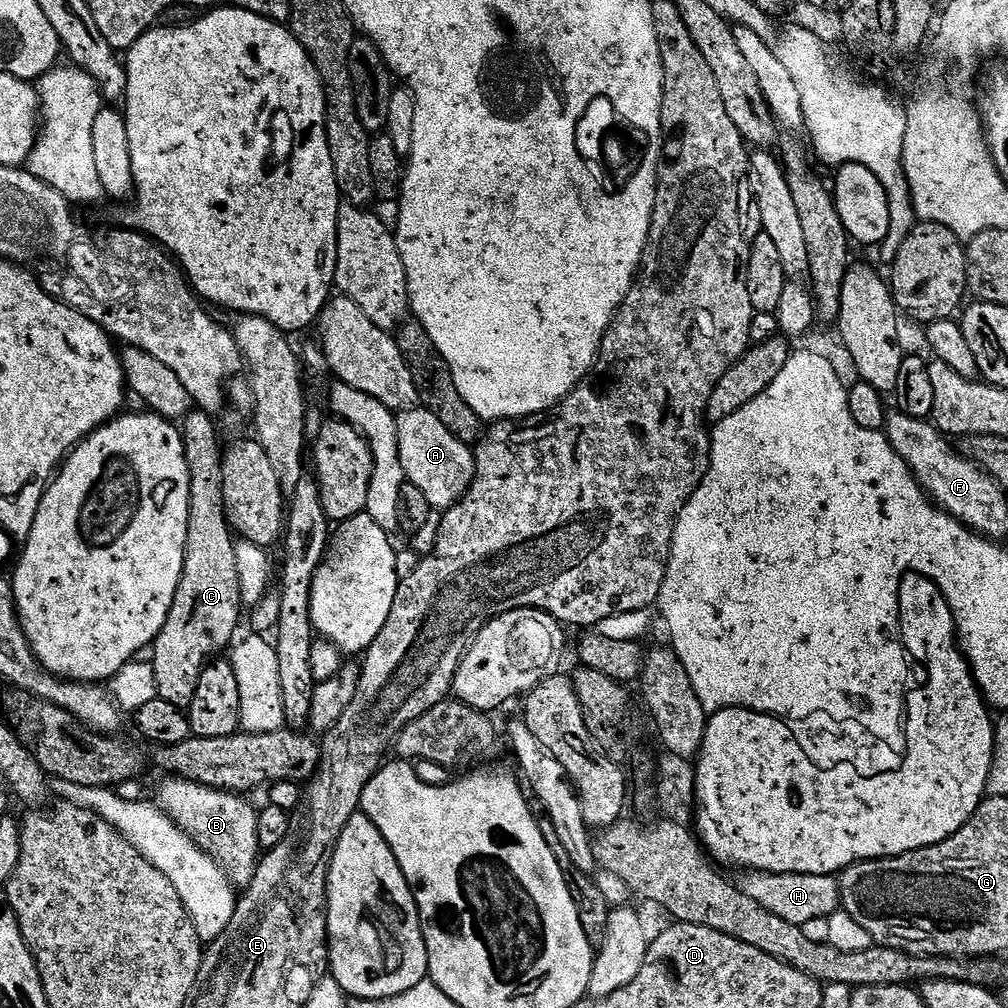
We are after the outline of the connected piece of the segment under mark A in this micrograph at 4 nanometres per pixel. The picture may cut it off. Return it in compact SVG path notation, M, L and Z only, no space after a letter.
M422 406L408 408L396 418L398 426L398 458L402 458L402 470L407 483L418 486L433 509L447 510L455 506L468 493L476 473L473 449L463 444L442 421Z

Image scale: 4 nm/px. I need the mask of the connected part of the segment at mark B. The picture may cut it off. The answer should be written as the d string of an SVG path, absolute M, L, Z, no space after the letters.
M168 778L160 788L158 807L188 835L193 842L207 852L236 886L247 886L254 878L256 865L260 863L262 849L258 842L257 809L247 804L243 795L219 788L207 788L193 780Z

